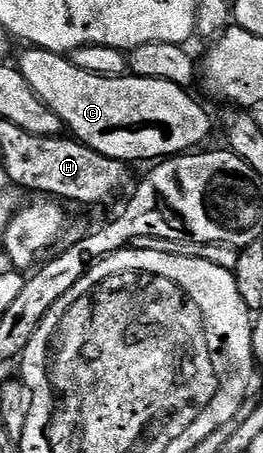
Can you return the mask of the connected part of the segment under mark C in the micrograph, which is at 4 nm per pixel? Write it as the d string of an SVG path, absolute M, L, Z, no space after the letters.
M40 46L23 48L17 59L17 65L21 76L29 80L29 88L33 88L35 95L45 100L45 104L49 104L53 112L57 112L64 127L78 141L101 152L101 156L109 156L113 160L128 164L134 162L151 164L156 160L194 151L202 147L204 145L202 142L211 134L213 118L207 115L206 108L197 99L190 98L187 95L190 93L184 87L169 80L145 80L134 76L106 78L100 74L85 72L74 66L70 57L42 50Z

